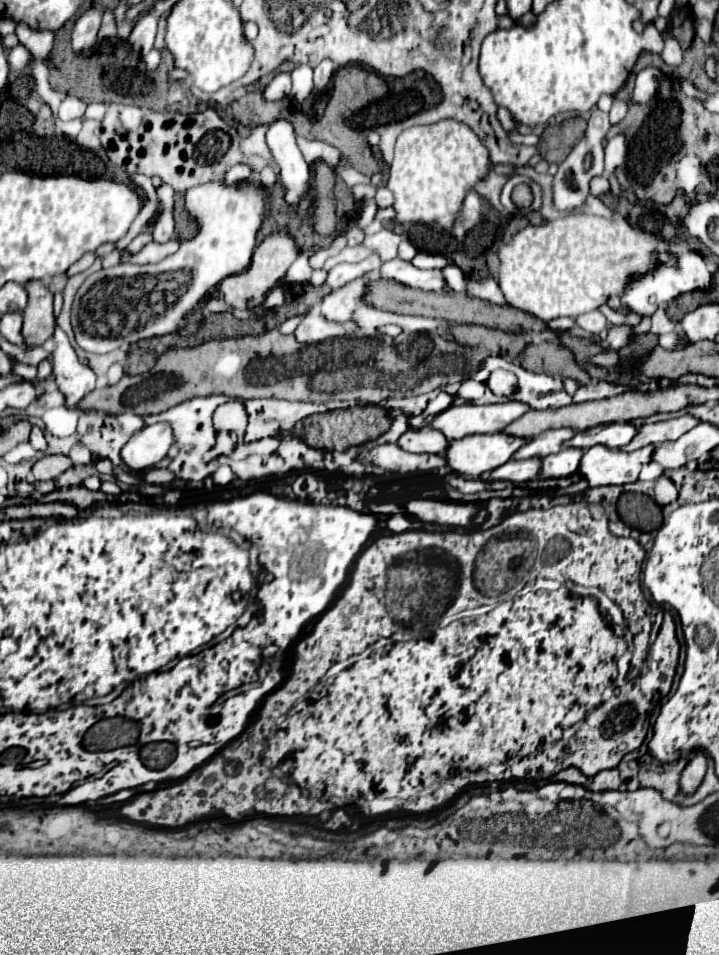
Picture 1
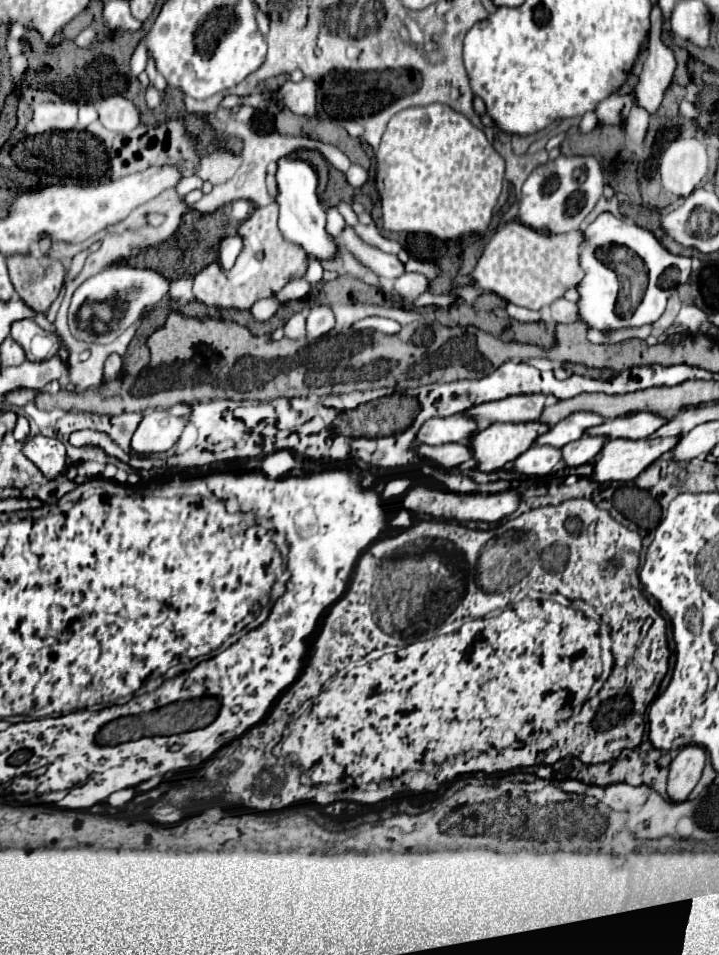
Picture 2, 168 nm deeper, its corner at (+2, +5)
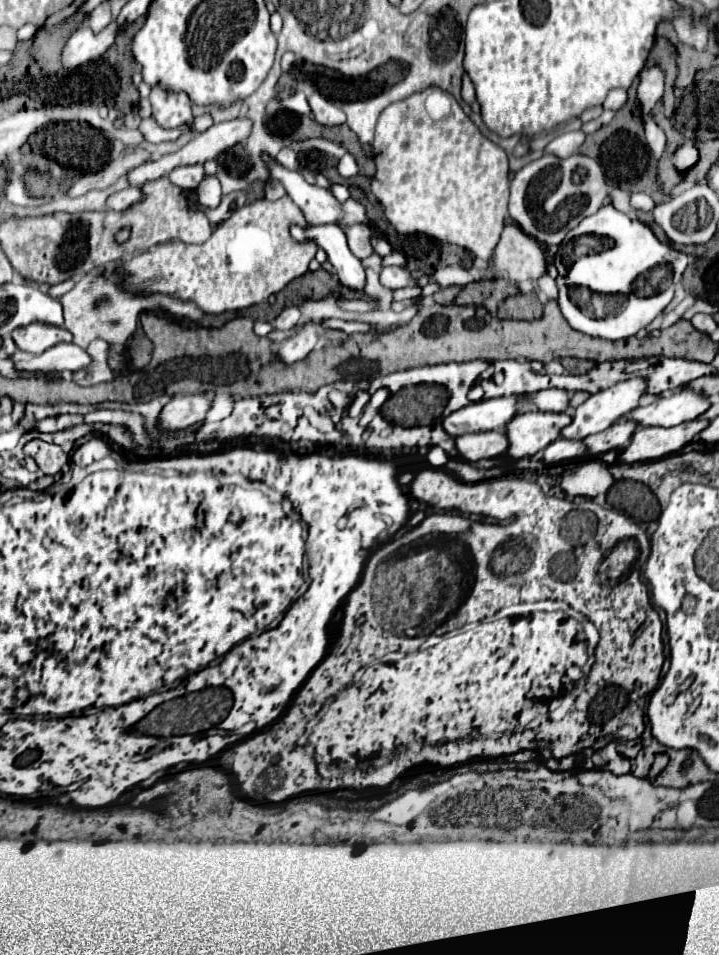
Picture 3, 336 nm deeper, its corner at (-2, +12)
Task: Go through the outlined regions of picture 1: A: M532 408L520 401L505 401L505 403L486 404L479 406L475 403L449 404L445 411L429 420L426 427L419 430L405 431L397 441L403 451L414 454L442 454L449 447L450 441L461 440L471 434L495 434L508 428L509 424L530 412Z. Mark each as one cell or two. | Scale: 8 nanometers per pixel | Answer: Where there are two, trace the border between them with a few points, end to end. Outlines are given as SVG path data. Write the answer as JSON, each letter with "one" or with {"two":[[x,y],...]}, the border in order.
{"A":{"two":[[427,425],[438,429],[450,440]]}}

